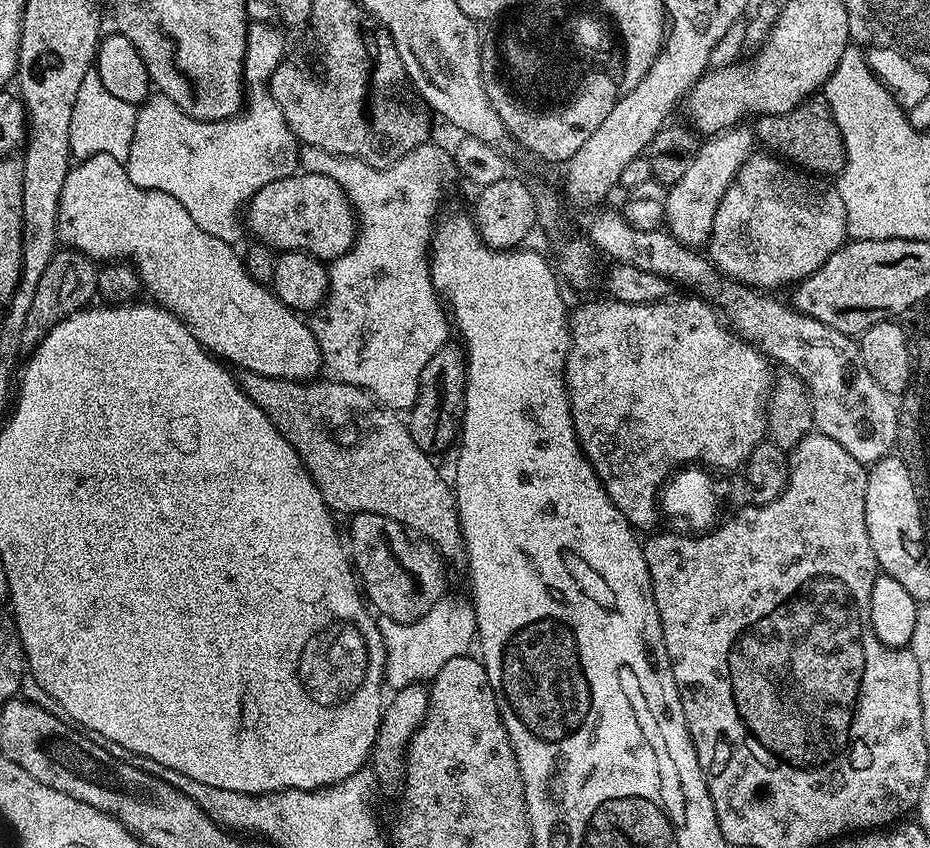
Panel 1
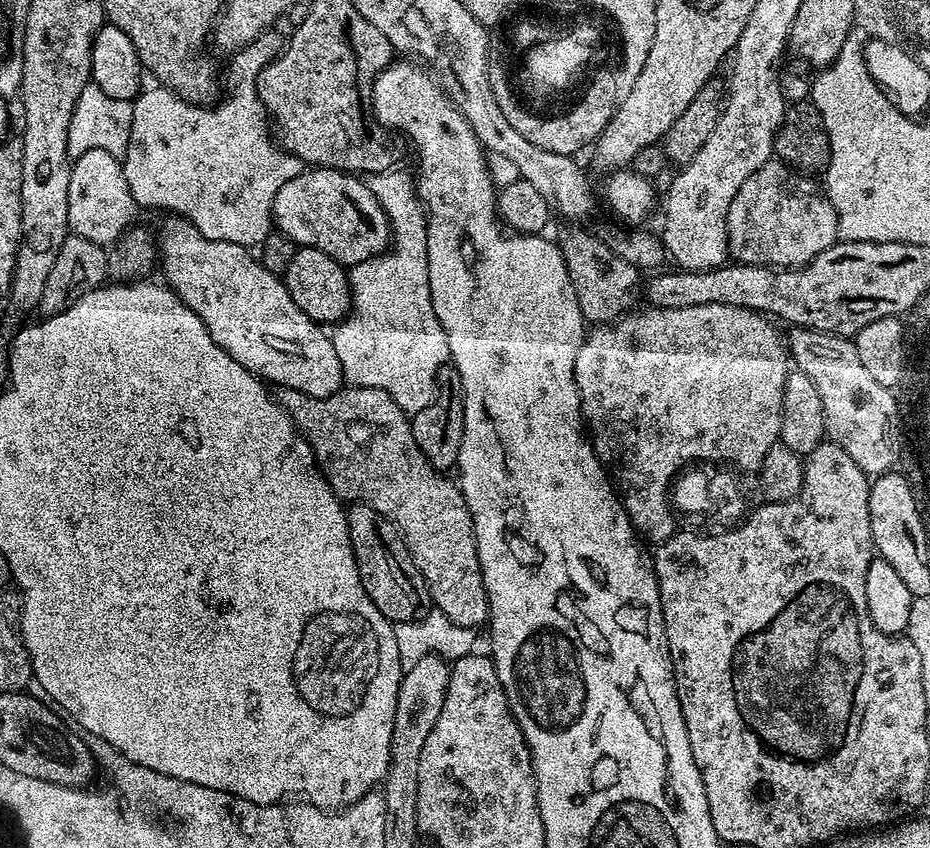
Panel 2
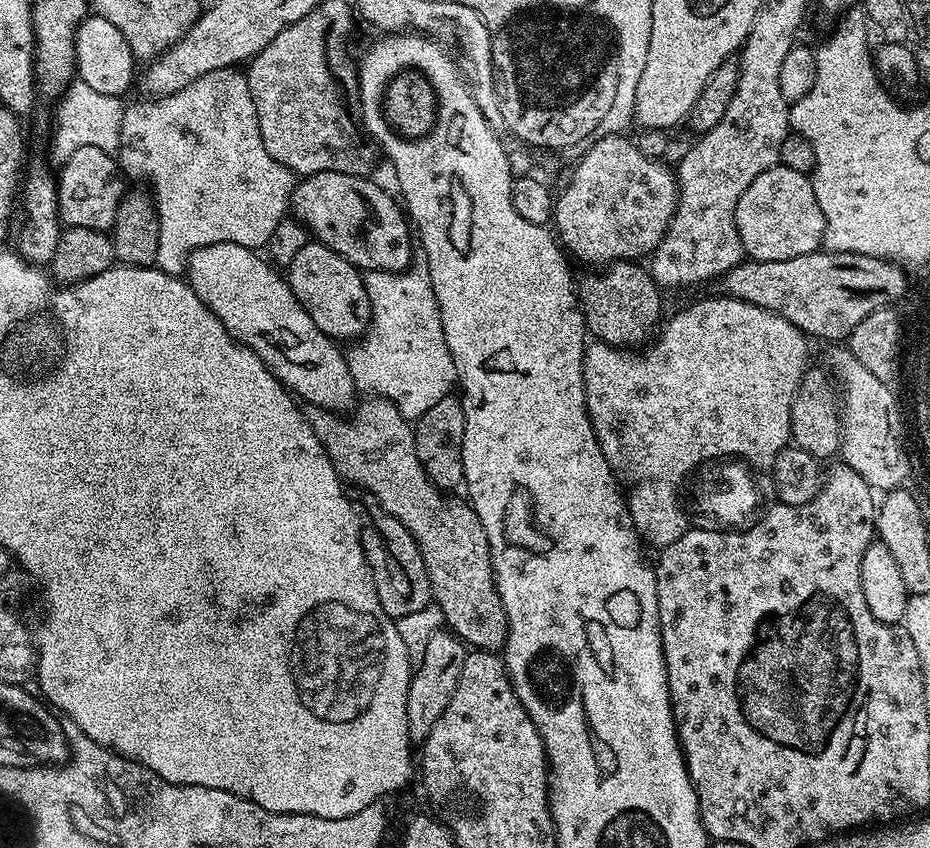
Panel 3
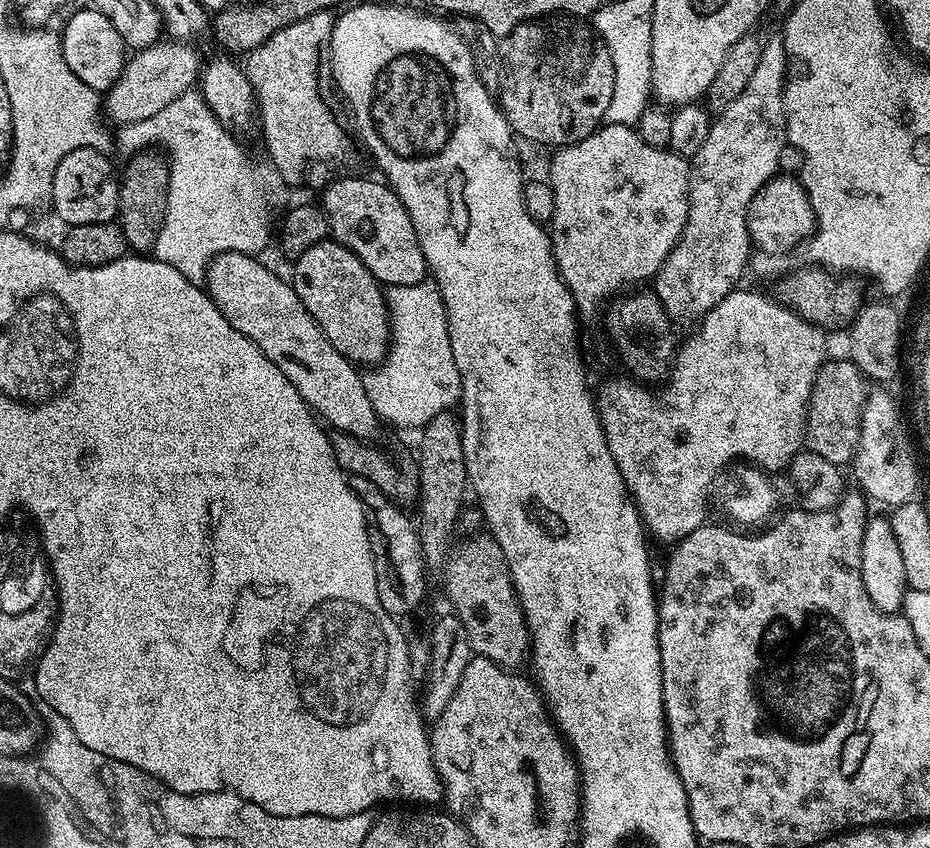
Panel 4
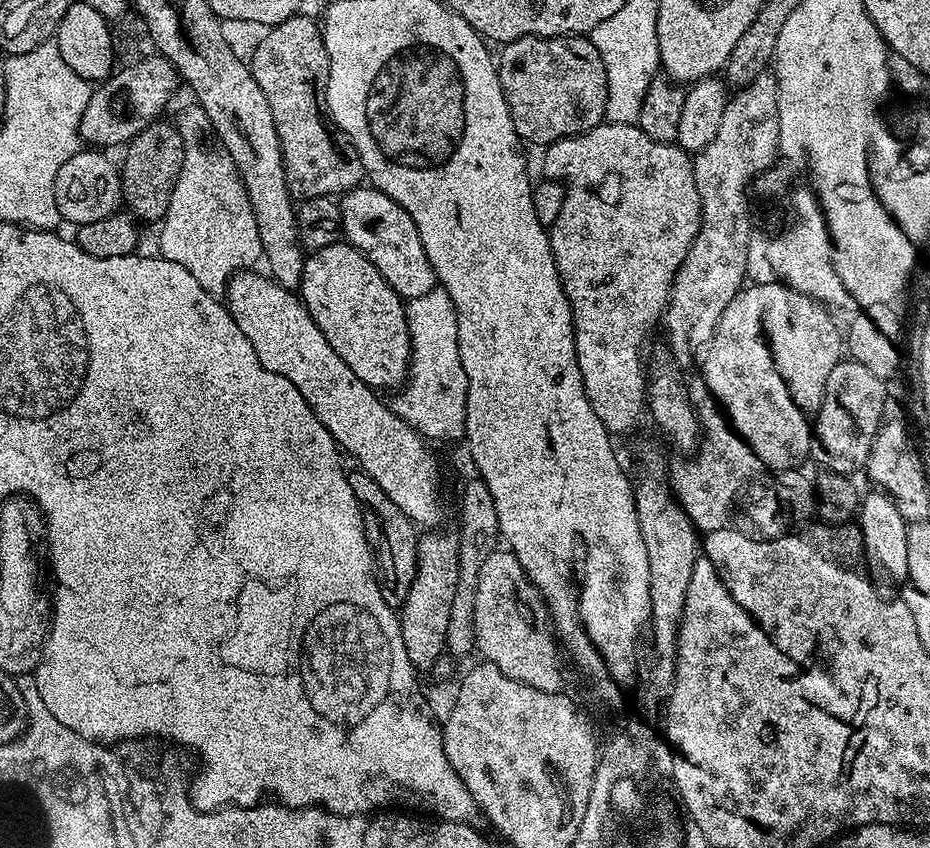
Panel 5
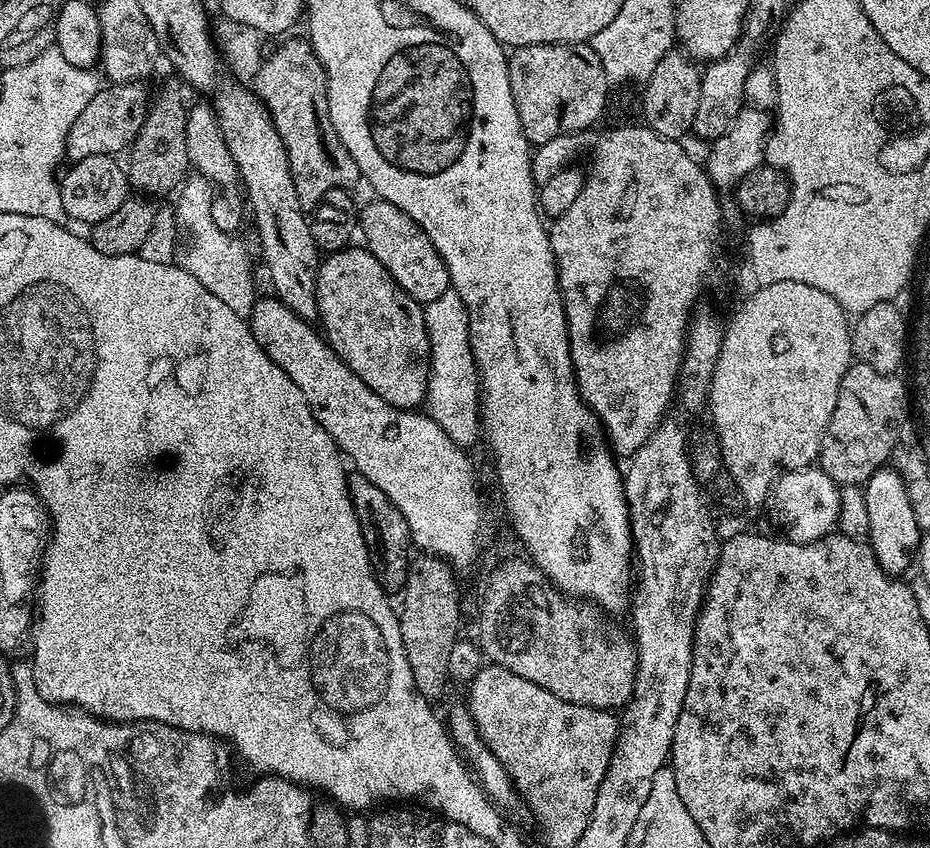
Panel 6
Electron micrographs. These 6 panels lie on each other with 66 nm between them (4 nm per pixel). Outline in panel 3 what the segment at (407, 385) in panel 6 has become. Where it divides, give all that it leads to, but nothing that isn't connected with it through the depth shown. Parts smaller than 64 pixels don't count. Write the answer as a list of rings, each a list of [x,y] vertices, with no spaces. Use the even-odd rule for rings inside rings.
[[[319,242],[302,246],[286,269],[286,279],[294,298],[298,298],[306,314],[314,318],[314,326],[318,326],[322,334],[331,336],[336,342],[352,342],[367,332],[368,321],[372,319],[372,303],[366,294],[361,269],[342,258],[342,254],[330,250],[330,246]]]

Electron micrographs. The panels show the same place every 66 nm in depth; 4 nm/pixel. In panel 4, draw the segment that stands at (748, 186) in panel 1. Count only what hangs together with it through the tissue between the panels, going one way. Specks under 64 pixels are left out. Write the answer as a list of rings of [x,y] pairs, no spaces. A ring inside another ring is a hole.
[[[777,174],[752,196],[748,207],[748,237],[759,251],[770,256],[784,256],[800,243],[801,247],[815,231],[816,212],[803,183],[795,175]]]

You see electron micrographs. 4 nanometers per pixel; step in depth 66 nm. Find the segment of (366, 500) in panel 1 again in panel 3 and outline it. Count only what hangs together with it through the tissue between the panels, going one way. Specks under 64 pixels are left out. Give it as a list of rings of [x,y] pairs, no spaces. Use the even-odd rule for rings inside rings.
[[[364,398],[351,409],[350,415],[331,412],[326,408],[309,407],[306,415],[314,434],[318,434],[318,442],[326,450],[334,470],[340,475],[345,485],[357,484],[363,491],[389,512],[406,530],[410,530],[420,547],[424,559],[424,569],[428,575],[428,587],[432,590],[432,600],[440,607],[447,627],[453,636],[457,636],[465,645],[476,650],[496,652],[503,649],[504,640],[508,637],[506,610],[502,606],[502,598],[496,593],[496,581],[492,570],[492,547],[486,538],[486,530],[472,509],[471,503],[463,499],[455,500],[455,495],[445,495],[441,489],[430,482],[426,470],[422,470],[422,462],[418,462],[416,453],[416,434],[413,425],[390,401],[379,398]]]

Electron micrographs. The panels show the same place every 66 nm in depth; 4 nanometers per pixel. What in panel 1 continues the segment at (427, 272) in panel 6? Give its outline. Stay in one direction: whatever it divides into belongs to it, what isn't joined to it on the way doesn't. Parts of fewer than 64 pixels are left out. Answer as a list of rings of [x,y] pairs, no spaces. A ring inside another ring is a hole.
[[[301,171],[270,186],[262,186],[246,205],[246,228],[259,243],[280,252],[309,252],[325,262],[336,260],[351,250],[358,231],[352,203],[334,182],[320,172]]]

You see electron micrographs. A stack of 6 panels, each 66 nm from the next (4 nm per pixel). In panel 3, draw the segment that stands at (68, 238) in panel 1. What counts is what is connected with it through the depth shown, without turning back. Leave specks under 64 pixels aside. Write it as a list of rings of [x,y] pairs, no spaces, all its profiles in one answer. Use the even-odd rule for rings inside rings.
[[[81,146],[63,161],[62,168],[58,172],[61,221],[73,228],[111,229],[116,221],[116,206],[122,195],[122,173],[117,157],[95,146]],[[218,242],[210,246],[191,249],[186,256],[186,279],[194,290],[194,294],[198,294],[198,298],[202,298],[202,302],[208,306],[208,309],[211,310],[218,319],[220,319],[222,326],[232,335],[232,339],[244,344],[247,348],[252,350],[254,354],[262,360],[265,366],[278,377],[281,384],[283,384],[289,392],[299,397],[305,405],[314,408],[326,408],[331,412],[339,413],[343,413],[345,410],[353,407],[354,399],[352,400],[352,396],[355,397],[357,395],[357,390],[356,383],[352,380],[352,375],[350,374],[347,355],[345,355],[343,351],[339,352],[339,350],[336,349],[339,347],[334,343],[331,336],[322,334],[322,330],[318,330],[318,326],[314,326],[314,318],[310,318],[310,314],[306,314],[306,310],[298,302],[298,298],[294,298],[294,294],[290,290],[287,279],[285,279],[285,277],[281,275],[259,251],[247,248],[246,246],[238,246],[234,242]]]

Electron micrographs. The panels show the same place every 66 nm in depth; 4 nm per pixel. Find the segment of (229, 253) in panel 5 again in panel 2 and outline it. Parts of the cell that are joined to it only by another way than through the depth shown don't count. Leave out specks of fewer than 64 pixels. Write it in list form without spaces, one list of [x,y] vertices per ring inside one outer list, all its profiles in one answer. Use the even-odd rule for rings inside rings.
[[[269,30],[258,34],[258,38],[254,38],[254,42],[250,42],[245,48],[240,48],[227,57],[228,69],[222,72],[222,99],[213,103],[211,106],[202,104],[191,104],[186,102],[170,88],[163,86],[155,86],[156,88],[145,87],[135,100],[131,101],[133,108],[133,122],[130,125],[129,145],[122,159],[122,167],[124,177],[128,183],[128,189],[137,205],[141,209],[165,208],[168,214],[175,214],[177,217],[189,220],[189,222],[200,231],[206,238],[211,240],[221,240],[222,242],[234,242],[238,246],[249,250],[255,249],[264,243],[264,239],[273,231],[272,222],[272,203],[278,194],[278,190],[282,190],[282,186],[286,186],[286,182],[290,182],[290,178],[298,178],[298,174],[305,171],[306,165],[294,154],[290,154],[285,148],[280,147],[279,143],[274,139],[273,133],[270,131],[270,121],[268,111],[262,106],[262,98],[258,98],[258,74],[262,74],[262,70],[272,59],[284,51],[286,40],[282,35],[279,36],[276,30]]]

